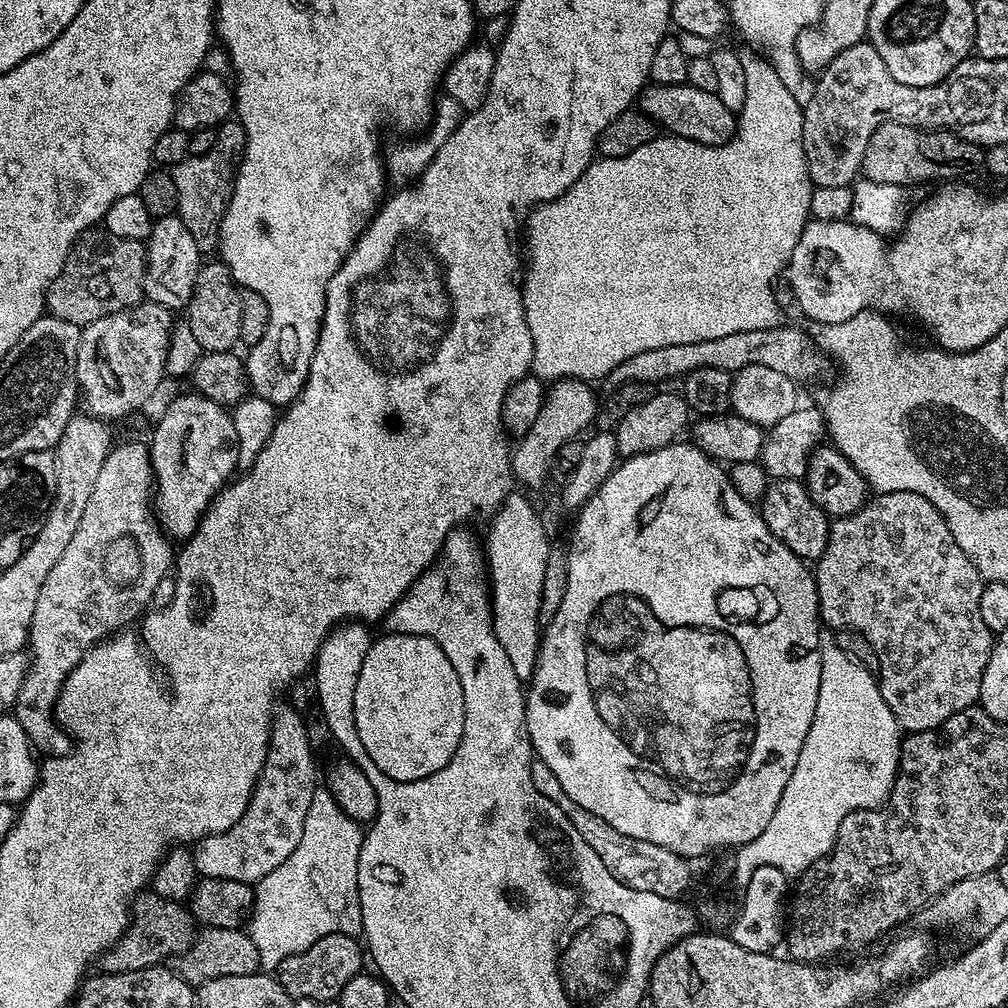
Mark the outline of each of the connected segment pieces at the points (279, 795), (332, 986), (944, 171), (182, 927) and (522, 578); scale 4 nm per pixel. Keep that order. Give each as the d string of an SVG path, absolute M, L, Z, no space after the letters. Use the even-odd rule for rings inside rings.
M282 708L275 713L272 736L268 740L268 761L256 780L246 814L234 822L230 831L207 836L195 845L196 870L201 877L234 879L236 882L255 885L266 874L270 874L274 866L282 866L282 862L294 854L302 839L306 810L310 810L310 802L318 787L318 756L307 738L303 715L292 708Z
M330 934L326 938L314 942L314 946L310 946L310 950L302 950L302 954L294 954L290 958L283 960L274 969L274 975L281 986L291 994L293 1001L336 1000L340 991L346 986L346 982L350 982L350 978L361 975L363 968L360 967L363 966L364 960L366 964L365 949L357 937L347 936L346 934Z
M883 124L870 134L866 154L860 167L863 179L874 183L896 183L903 186L924 184L927 180L956 182L968 178L971 172L981 171L985 153L981 145L971 144L953 132L935 128L915 128L901 124Z
M141 894L130 905L130 923L124 935L108 951L100 953L99 971L104 974L126 974L163 965L187 950L196 939L197 931L196 920L181 901Z
M513 490L508 493L502 506L496 511L495 516L491 517L488 528L488 544L486 540L486 575L490 581L490 599L492 602L492 629L498 638L498 642L502 642L502 650L506 650L506 658L510 658L510 666L514 666L514 674L518 674L518 678L522 682L531 681L532 672L536 668L536 653L540 650L540 638L542 635L541 625L536 625L540 620L540 603L544 600L544 579L548 576L548 532L544 529L544 524L540 521L538 513L532 509L532 504L524 496L519 496L519 491Z

